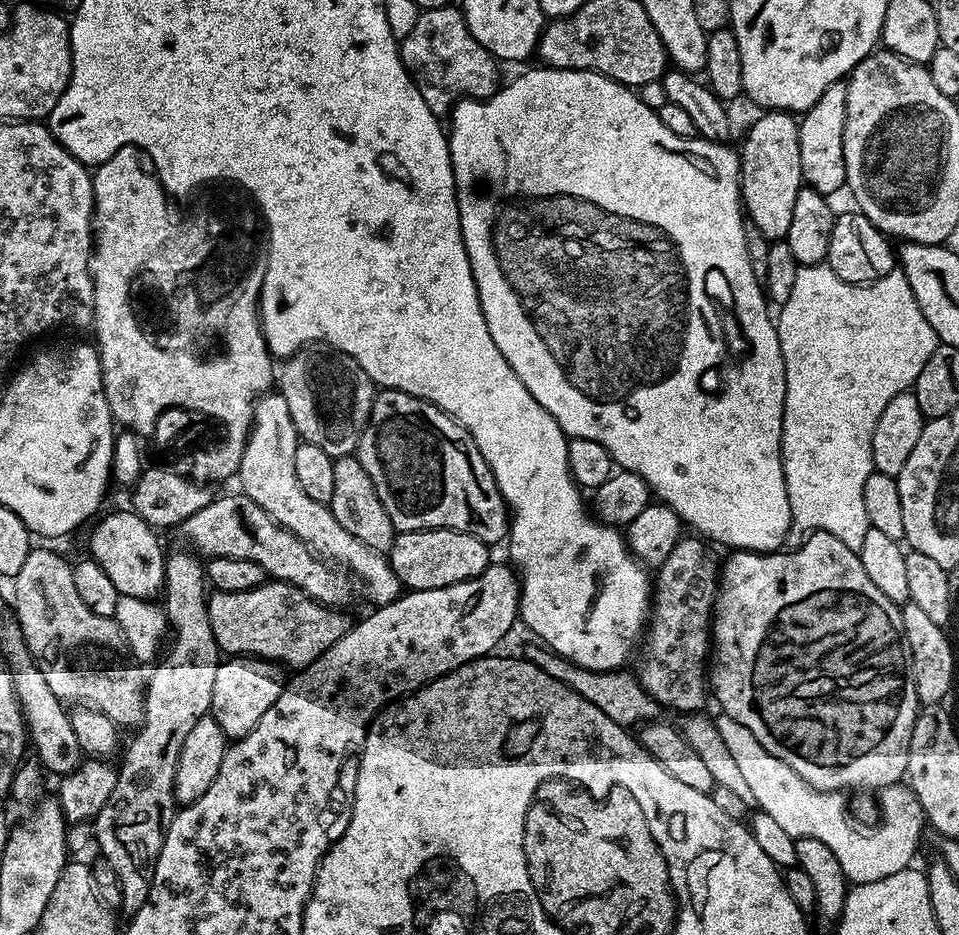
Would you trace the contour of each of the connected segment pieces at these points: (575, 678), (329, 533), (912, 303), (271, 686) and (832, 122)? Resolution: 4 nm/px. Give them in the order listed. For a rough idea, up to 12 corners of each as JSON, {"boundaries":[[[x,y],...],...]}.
{"boundaries":[[[547,647],[527,660],[606,718],[651,721],[656,701],[628,670],[591,672]],[[261,396],[239,491],[310,551],[364,583],[373,605],[402,592],[389,557],[342,530],[294,474],[286,398]],[[800,267],[774,323],[796,546],[859,550],[874,426],[938,343],[903,271]],[[225,659],[210,714],[241,740],[278,702],[285,669]],[[847,83],[799,117],[803,183],[832,198],[846,184]]]}

